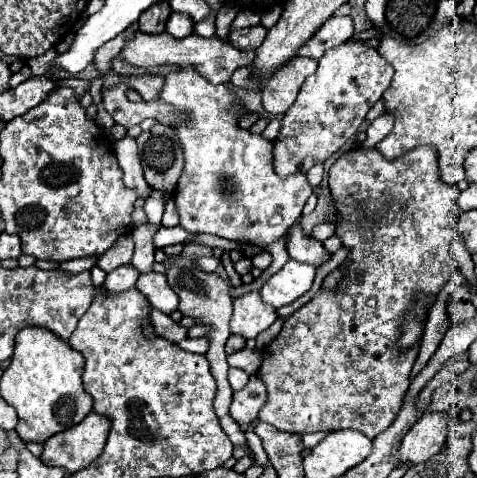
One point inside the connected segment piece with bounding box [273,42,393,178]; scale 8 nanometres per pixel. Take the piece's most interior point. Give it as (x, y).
(332, 103)

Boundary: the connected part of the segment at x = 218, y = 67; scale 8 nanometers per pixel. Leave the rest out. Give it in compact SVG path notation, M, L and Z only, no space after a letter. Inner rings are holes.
M135 32L135 36L125 42L119 58L125 64L143 66L143 68L151 68L151 66L187 68L187 66L193 66L193 68L197 68L197 72L201 72L201 76L207 76L207 80L211 84L223 84L223 82L229 82L231 74L239 66L251 66L253 58L255 58L255 52L253 50L251 52L241 52L241 50L233 48L229 42L223 42L219 38L201 38L197 34L191 34L191 36L185 36L185 38L177 40L167 32L161 32L161 34Z

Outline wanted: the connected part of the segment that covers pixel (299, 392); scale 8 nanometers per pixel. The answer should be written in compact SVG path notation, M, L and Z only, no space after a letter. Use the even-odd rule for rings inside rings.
M417 146L413 150L409 150L407 154L399 156L397 160L387 160L383 158L377 148L359 148L359 150L351 150L343 156L339 156L335 160L335 164L329 168L329 192L331 192L331 208L333 208L333 216L329 218L329 222L335 224L335 236L341 240L343 248L349 250L349 256L343 262L343 270L345 276L335 284L335 288L325 290L321 288L311 302L307 302L305 306L301 306L297 312L293 312L285 322L281 332L277 334L277 338L263 350L263 364L257 372L257 376L263 380L265 388L267 388L267 402L259 412L259 420L267 422L271 426L275 426L277 430L283 432L291 432L291 434L307 434L307 432L331 432L331 430L341 430L341 428L351 428L351 430L359 430L363 432L367 438L375 438L379 432L383 432L385 428L391 426L391 422L395 420L401 404L403 404L403 396L411 384L409 372L413 368L413 362L417 358L417 350L419 344L411 346L411 348L399 348L399 338L403 334L403 324L407 320L407 314L413 312L413 318L423 322L425 320L425 312L431 308L429 300L425 300L425 306L419 306L415 300L415 294L421 292L425 298L435 298L439 294L439 290L445 286L449 274L455 268L455 258L451 254L451 242L457 236L457 220L459 220L459 206L457 206L457 196L459 190L457 186L445 184L439 176L439 164L437 164L437 152L431 146Z

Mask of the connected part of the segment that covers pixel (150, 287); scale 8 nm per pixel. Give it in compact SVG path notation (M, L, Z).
M149 272L149 274L139 274L137 278L137 284L135 284L137 290L143 292L143 296L147 296L147 300L161 312L169 314L173 310L177 310L177 294L173 294L173 290L169 288L167 280L163 274L155 274L155 272Z

